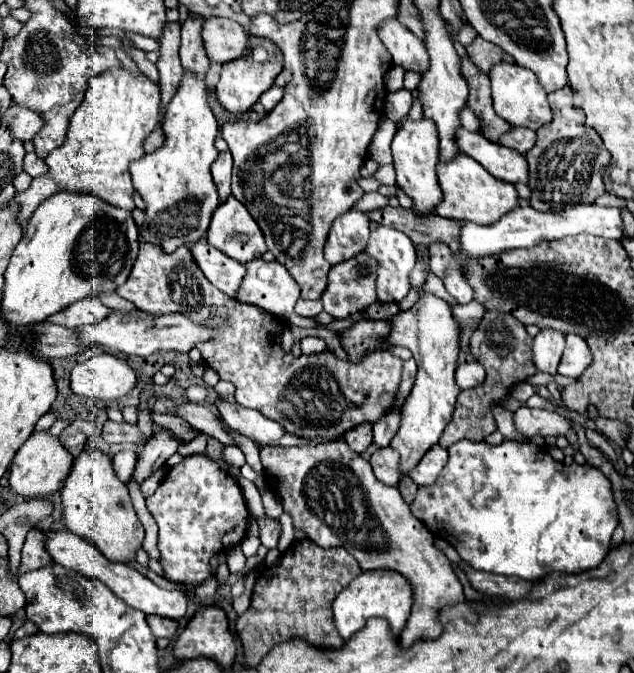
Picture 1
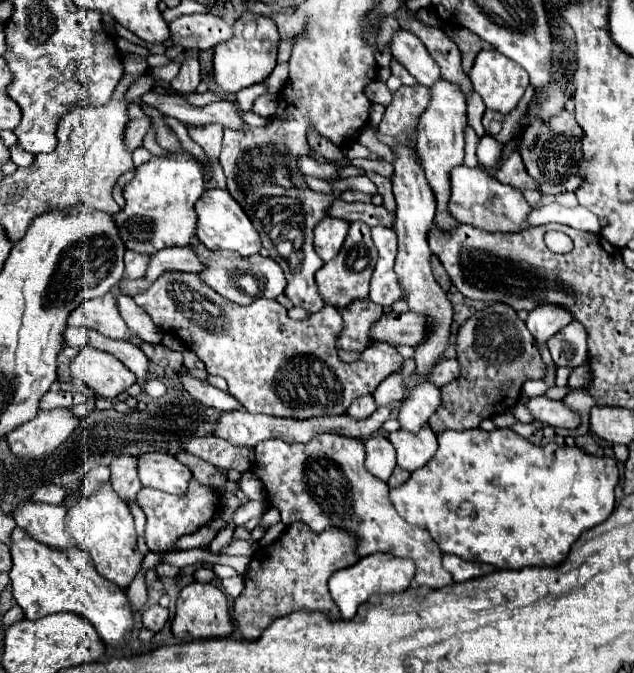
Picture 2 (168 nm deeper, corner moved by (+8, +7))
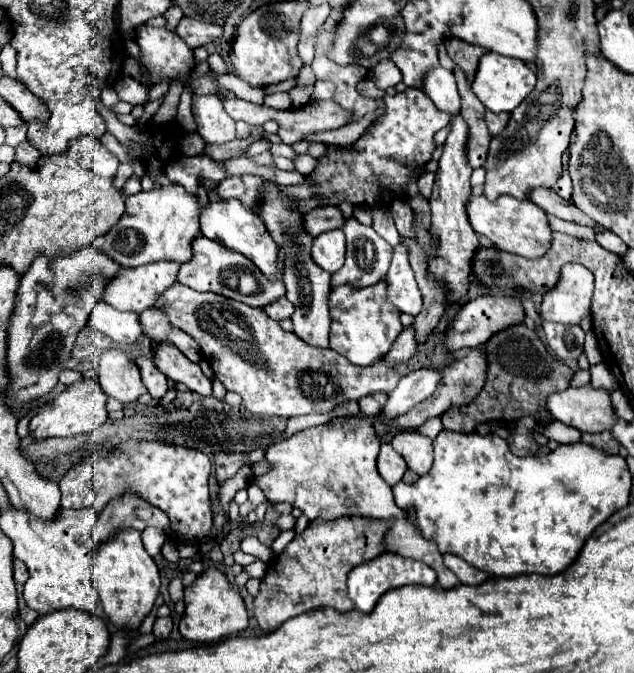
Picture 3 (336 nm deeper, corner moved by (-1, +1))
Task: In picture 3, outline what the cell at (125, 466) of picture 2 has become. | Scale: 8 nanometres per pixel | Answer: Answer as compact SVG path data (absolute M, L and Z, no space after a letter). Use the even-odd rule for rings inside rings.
M132 490L122 492L116 500L110 500L102 514L98 516L96 526L92 528L94 542L98 544L100 540L106 540L108 536L114 536L120 528L136 528L144 530L148 526L158 526L170 536L170 520L160 512L158 508L150 508L146 500L140 500Z

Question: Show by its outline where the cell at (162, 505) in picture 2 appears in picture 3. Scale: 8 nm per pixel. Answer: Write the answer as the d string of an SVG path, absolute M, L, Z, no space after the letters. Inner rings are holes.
M146 528L142 532L142 542L144 542L144 548L154 556L154 558L160 558L160 548L164 544L164 532L160 528Z

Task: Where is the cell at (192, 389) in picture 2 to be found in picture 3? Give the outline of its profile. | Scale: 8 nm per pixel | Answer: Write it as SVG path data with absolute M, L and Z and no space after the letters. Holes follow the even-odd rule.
M160 342L156 346L156 366L174 382L184 384L200 396L212 396L212 382L202 374L200 366L190 362L174 344Z

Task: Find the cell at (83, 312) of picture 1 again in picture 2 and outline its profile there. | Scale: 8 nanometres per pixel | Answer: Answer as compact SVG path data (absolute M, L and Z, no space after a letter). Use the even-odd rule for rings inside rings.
M111 292L101 298L93 298L83 302L67 320L71 326L83 326L89 330L97 330L113 340L123 340L127 336L127 324L123 322L117 300Z

